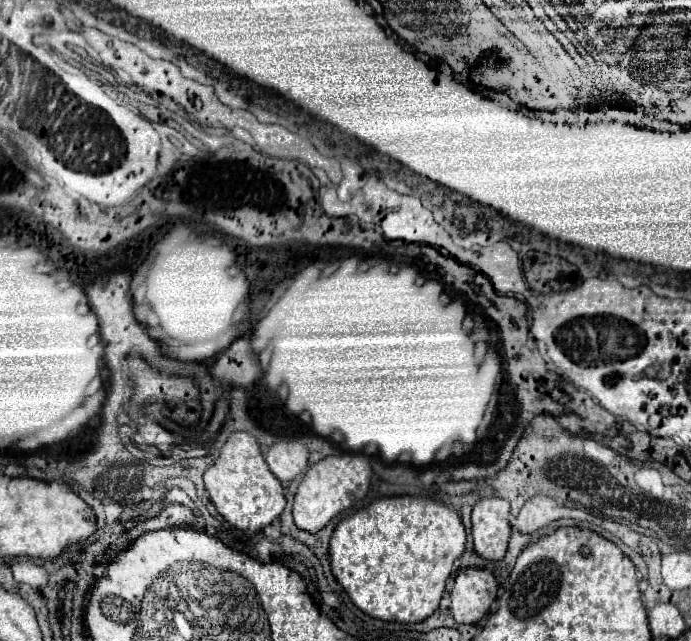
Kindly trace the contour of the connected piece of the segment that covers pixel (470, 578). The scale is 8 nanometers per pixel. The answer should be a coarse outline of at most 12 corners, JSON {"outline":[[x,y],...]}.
{"outline":[[463,568],[451,590],[461,624],[483,618],[497,596],[489,570]]}

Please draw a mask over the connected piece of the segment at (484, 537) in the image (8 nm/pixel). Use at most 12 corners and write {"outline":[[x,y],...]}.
{"outline":[[481,498],[473,506],[473,548],[487,560],[505,556],[509,502]]}

